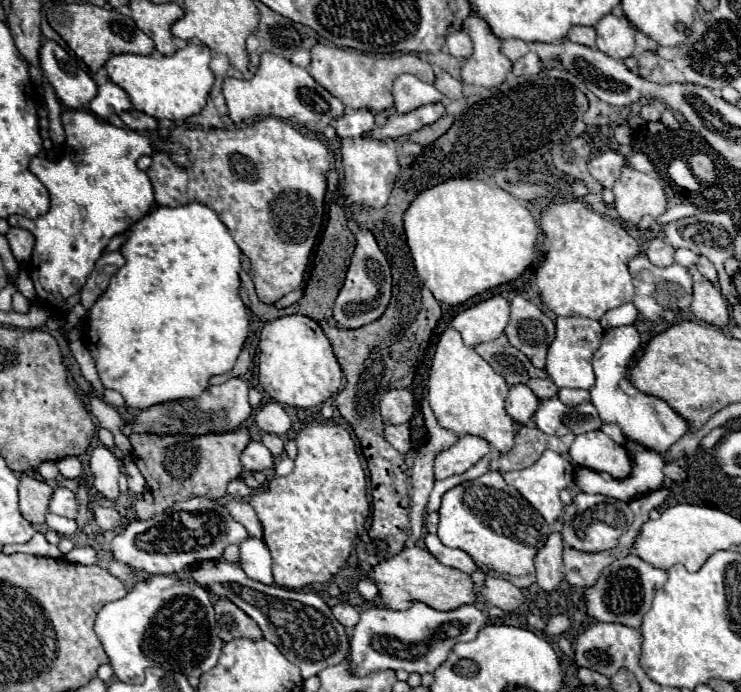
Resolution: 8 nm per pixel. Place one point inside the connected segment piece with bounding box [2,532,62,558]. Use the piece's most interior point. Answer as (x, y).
(39, 546)

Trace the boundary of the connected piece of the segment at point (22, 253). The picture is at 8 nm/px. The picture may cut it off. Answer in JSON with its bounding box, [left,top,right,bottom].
[6,227,34,263]

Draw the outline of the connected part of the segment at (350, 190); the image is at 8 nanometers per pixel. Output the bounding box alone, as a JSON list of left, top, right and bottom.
[342,137,400,207]

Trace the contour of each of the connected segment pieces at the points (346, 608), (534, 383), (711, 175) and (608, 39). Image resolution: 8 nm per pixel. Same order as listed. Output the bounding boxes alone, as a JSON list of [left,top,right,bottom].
[[332,603,360,629],[528,379,556,399],[686,153,718,185],[594,13,636,59]]

